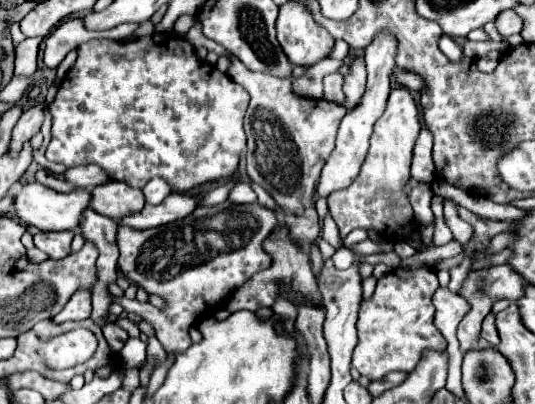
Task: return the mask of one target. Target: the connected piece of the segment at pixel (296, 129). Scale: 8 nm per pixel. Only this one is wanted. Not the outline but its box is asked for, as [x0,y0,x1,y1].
[184,22,344,246]

